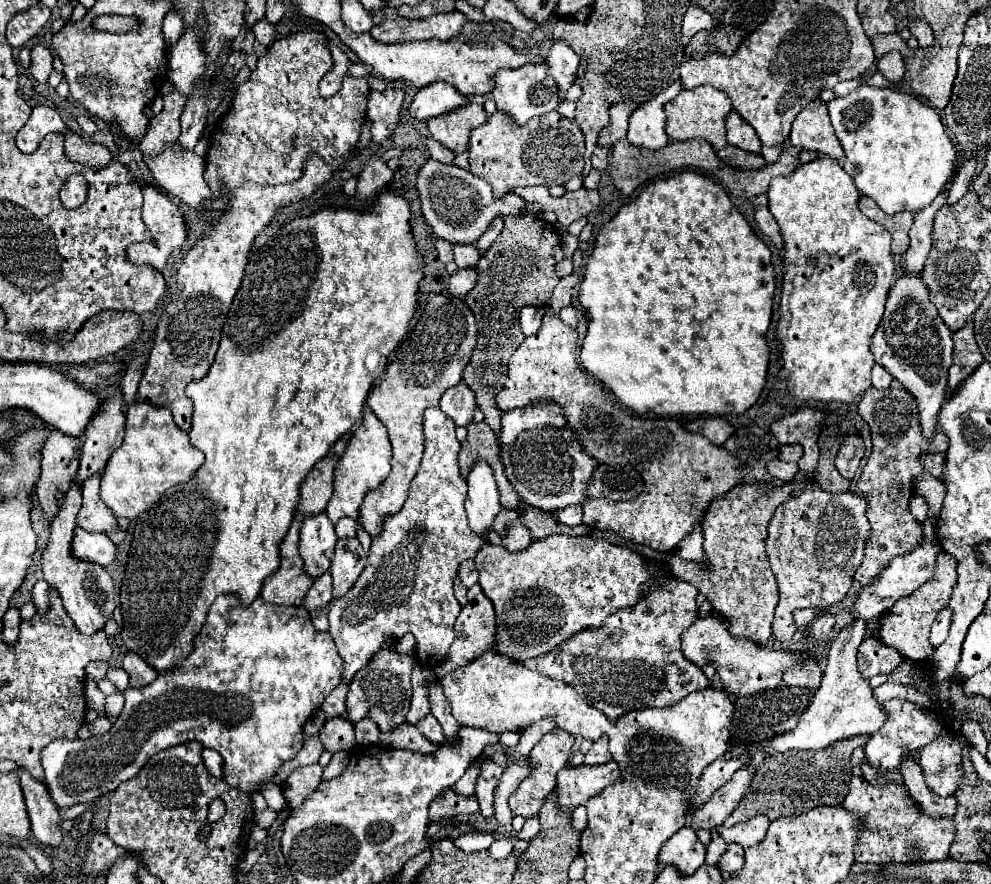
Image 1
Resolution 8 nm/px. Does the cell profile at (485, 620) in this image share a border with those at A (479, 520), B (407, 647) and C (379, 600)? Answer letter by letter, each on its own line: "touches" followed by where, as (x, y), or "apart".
A: apart
B: apart
C: touches (453, 639)

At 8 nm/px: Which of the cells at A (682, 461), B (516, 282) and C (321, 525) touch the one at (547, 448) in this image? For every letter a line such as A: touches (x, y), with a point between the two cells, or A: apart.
A: touches (565, 420)
B: touches (500, 424)
C: apart

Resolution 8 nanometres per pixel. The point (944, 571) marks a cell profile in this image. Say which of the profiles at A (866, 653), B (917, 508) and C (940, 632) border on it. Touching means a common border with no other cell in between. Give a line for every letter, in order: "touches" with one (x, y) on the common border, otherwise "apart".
A: touches (893, 646)
B: apart
C: touches (931, 625)

